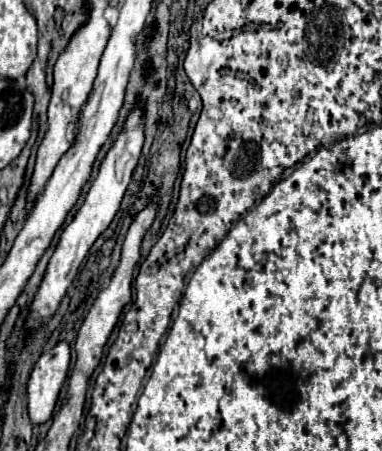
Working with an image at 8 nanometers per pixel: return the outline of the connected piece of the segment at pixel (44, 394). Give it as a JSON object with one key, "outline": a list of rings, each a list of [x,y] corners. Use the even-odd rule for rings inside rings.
{"outline":[[[67,341],[57,343],[35,363],[27,387],[29,417],[33,423],[45,423],[47,419],[51,419],[59,391],[67,379],[69,363],[71,347]]]}

